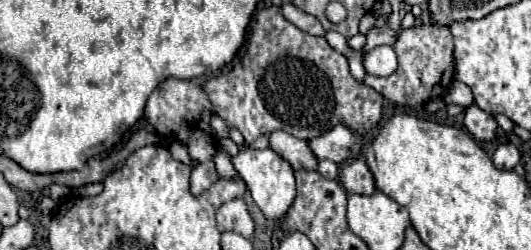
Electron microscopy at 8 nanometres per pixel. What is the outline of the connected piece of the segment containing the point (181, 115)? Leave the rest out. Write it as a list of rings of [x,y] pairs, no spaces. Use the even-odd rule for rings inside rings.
[[[178,78],[164,80],[150,94],[150,98],[146,102],[144,116],[156,128],[156,132],[180,140],[188,148],[190,156],[198,160],[198,166],[192,168],[192,178],[190,178],[192,194],[198,196],[204,190],[208,190],[218,180],[218,174],[216,174],[216,168],[214,168],[214,162],[212,162],[212,154],[216,150],[216,140],[212,138],[210,126],[208,126],[208,120],[212,116],[212,108],[210,108],[206,94],[200,90],[200,86],[196,86],[190,80],[178,80]]]

